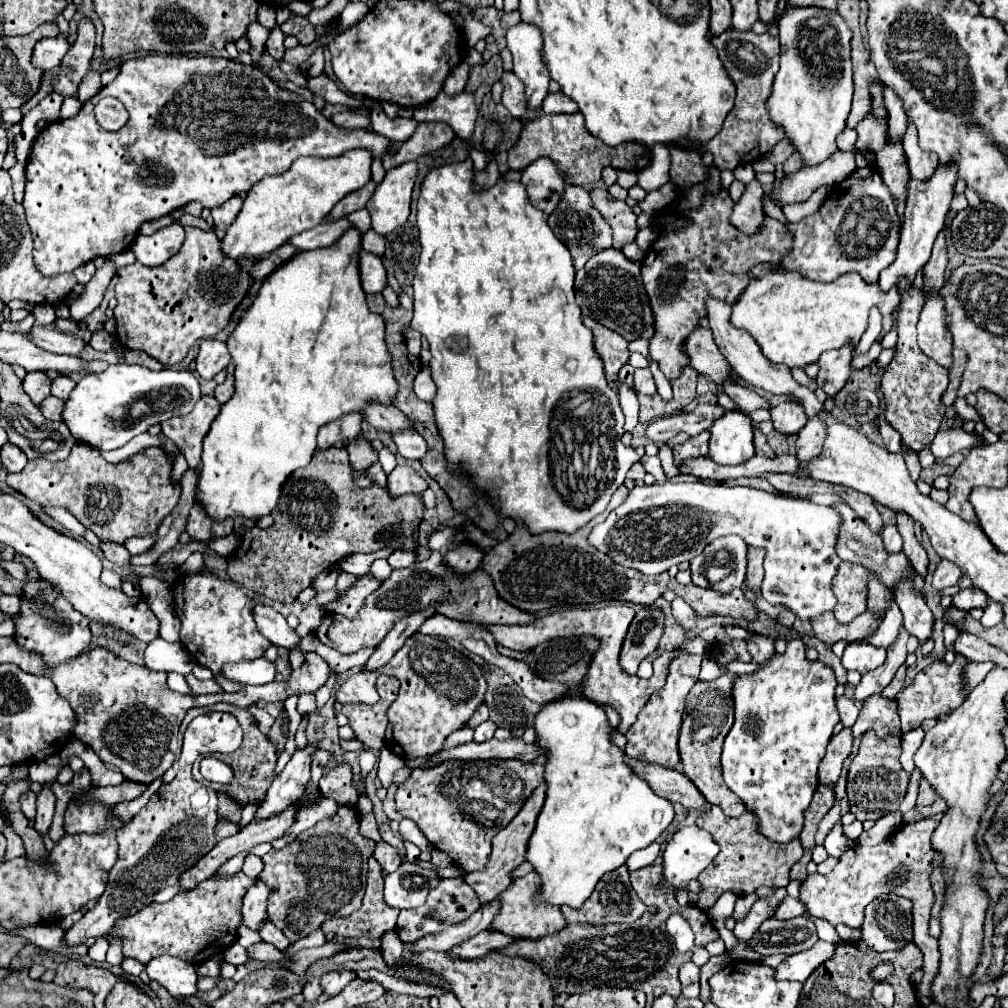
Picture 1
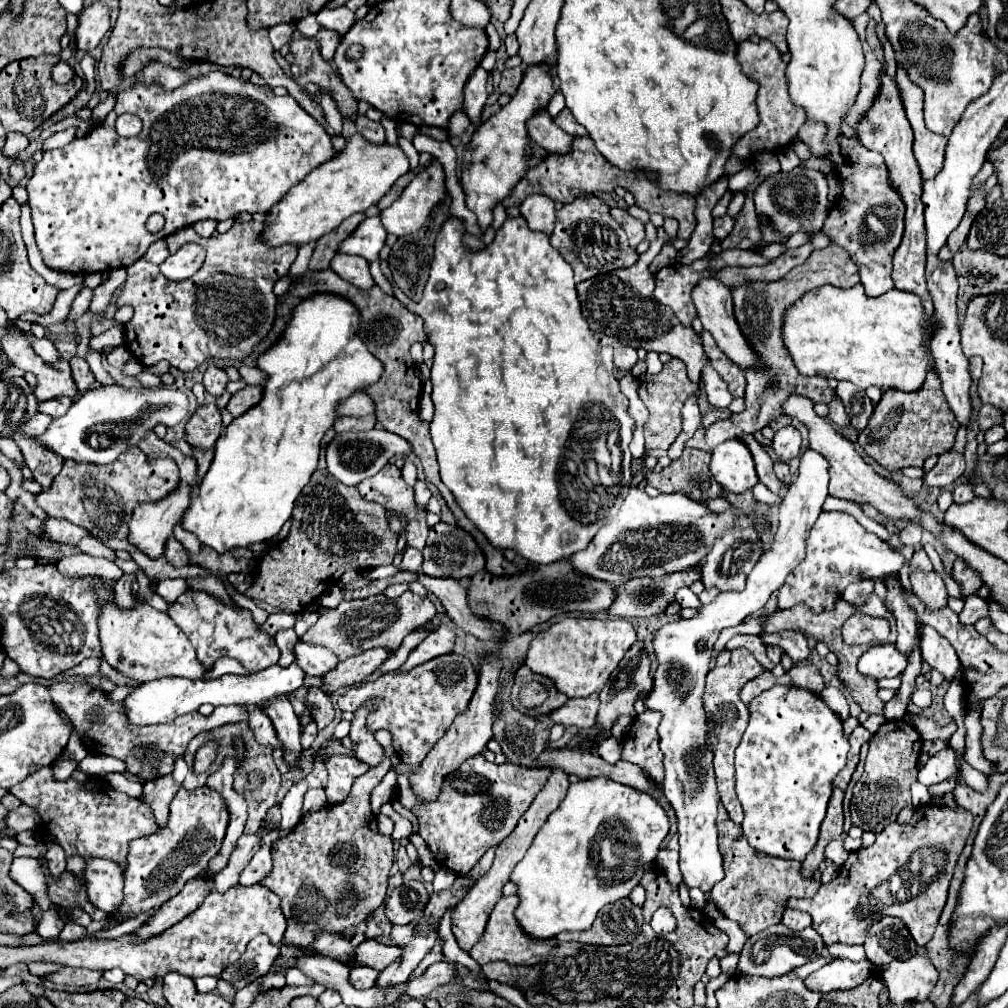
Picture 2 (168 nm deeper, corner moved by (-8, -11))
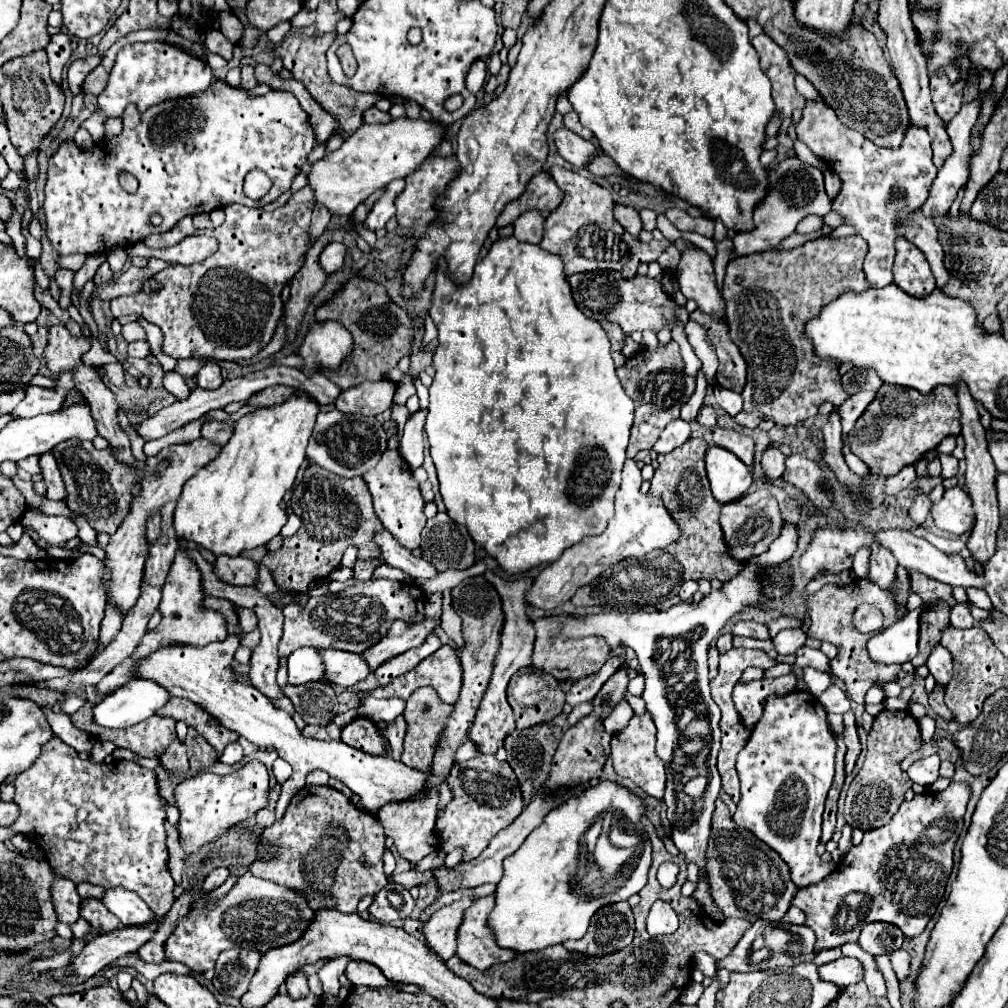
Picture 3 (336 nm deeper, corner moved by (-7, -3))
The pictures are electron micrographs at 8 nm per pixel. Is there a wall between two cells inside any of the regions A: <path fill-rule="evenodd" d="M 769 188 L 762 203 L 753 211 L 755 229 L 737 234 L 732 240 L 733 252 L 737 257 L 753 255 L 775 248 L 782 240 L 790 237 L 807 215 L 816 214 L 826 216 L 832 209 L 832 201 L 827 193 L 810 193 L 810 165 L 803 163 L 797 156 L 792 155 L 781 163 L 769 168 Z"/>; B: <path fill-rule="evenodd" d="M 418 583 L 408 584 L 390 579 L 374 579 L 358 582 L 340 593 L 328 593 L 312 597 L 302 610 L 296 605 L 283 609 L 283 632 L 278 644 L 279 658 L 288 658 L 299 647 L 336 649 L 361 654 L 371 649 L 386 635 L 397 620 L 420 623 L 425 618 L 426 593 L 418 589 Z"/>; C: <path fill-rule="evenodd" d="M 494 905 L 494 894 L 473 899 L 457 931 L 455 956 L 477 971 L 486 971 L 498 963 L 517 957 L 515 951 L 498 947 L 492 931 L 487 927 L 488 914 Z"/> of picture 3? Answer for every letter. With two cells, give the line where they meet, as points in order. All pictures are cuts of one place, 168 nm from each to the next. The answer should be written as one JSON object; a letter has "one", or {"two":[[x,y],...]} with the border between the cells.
{"A":"one","B":"one","C":"one"}

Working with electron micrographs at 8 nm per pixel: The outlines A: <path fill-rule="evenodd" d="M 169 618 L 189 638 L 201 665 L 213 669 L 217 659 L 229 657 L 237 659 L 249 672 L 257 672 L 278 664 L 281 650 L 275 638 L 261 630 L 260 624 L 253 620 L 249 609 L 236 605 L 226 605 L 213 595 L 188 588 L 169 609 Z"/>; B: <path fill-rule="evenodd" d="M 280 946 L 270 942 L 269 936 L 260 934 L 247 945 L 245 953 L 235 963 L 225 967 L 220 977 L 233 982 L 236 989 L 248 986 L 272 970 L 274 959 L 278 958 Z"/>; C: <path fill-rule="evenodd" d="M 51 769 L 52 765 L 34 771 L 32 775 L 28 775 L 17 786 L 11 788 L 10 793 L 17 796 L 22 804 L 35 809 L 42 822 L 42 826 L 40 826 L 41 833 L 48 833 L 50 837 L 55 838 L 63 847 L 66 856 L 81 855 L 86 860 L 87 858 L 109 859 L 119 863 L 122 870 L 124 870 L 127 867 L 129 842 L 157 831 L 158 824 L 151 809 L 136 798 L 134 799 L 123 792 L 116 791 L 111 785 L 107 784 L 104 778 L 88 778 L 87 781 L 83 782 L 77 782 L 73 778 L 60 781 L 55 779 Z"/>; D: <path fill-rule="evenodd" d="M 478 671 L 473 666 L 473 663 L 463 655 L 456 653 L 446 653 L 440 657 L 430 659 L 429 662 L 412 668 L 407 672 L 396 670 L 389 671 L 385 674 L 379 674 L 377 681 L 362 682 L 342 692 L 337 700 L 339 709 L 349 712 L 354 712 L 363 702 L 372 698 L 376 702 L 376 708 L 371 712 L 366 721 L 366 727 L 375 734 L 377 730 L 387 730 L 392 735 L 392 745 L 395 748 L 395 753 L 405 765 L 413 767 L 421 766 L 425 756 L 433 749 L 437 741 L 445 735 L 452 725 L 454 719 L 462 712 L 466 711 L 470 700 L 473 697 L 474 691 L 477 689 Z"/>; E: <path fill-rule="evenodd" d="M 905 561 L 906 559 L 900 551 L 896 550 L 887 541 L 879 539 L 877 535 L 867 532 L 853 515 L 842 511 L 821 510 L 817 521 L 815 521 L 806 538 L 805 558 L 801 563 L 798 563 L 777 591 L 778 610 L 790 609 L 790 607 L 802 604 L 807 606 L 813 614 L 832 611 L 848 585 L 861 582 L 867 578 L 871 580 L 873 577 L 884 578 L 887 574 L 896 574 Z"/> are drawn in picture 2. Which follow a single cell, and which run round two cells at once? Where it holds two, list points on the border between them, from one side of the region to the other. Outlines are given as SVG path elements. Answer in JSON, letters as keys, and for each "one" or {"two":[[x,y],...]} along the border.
{"A":"one","B":"one","C":"one","D":"one","E":"one"}

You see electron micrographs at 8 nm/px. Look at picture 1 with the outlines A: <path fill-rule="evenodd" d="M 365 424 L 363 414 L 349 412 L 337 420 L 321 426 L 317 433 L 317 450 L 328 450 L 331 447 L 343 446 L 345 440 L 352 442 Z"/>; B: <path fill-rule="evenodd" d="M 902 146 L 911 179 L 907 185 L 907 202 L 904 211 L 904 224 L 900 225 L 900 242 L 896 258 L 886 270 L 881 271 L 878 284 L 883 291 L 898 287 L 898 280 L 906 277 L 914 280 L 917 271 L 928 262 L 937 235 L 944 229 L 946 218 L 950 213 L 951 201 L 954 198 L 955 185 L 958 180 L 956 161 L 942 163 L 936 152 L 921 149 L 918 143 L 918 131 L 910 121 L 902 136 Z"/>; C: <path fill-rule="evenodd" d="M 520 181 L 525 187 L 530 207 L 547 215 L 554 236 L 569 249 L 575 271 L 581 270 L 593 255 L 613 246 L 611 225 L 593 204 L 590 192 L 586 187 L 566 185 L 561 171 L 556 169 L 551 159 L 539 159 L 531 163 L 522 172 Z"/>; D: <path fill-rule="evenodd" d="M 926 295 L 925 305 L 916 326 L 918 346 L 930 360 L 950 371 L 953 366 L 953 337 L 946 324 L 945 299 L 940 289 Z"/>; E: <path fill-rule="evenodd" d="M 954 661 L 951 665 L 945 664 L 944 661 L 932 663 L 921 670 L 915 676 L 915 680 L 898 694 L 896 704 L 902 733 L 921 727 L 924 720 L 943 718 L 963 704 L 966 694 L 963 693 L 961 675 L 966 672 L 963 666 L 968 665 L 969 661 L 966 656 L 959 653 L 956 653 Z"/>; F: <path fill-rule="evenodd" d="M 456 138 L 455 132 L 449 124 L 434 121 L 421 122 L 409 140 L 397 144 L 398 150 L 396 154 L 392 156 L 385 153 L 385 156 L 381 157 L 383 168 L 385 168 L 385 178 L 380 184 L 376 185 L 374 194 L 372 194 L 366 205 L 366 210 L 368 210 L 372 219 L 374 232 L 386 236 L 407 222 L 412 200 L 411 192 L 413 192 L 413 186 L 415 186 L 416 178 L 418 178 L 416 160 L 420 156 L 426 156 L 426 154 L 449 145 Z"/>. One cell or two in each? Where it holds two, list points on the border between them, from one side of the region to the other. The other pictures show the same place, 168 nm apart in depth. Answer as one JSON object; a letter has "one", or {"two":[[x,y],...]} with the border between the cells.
{"A":"one","B":{"two":[[939,161],[926,179],[911,179]]},"C":{"two":[[566,185],[559,201],[547,216]]},"D":"one","E":"one","F":{"two":[[415,161],[404,161],[385,173]]}}

